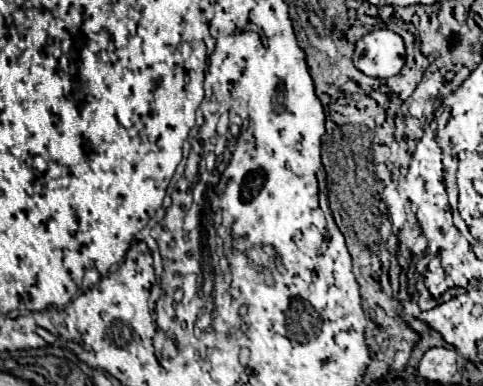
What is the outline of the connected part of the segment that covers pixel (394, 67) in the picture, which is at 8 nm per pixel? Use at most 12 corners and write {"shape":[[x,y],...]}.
{"shape":[[373,30],[355,44],[353,64],[391,78],[405,64],[403,38]]}

